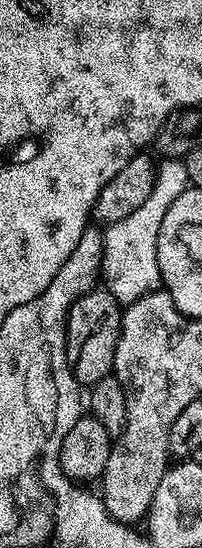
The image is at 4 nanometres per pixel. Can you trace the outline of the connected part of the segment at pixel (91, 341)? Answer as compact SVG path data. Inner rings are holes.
M103 287L91 289L69 307L66 322L68 366L81 386L90 387L112 373L114 351L120 338L121 312L122 306L115 295Z

